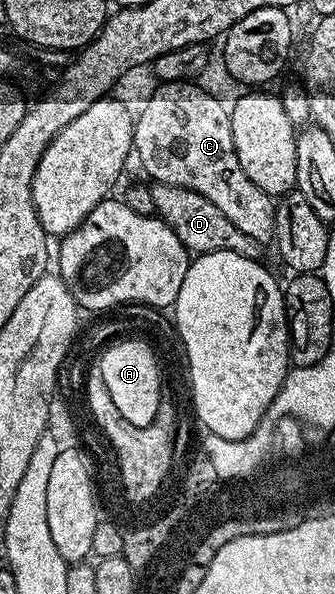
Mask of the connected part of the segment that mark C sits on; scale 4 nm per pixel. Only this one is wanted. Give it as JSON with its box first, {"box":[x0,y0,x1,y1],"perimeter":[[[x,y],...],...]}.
{"box":[133,81,275,244],"perimeter":[[[194,81],[164,82],[134,119],[133,150],[152,183],[173,184],[205,196],[245,236],[267,244],[275,237],[275,202],[245,176],[233,144],[231,111],[223,105],[224,99],[214,98]]]}

